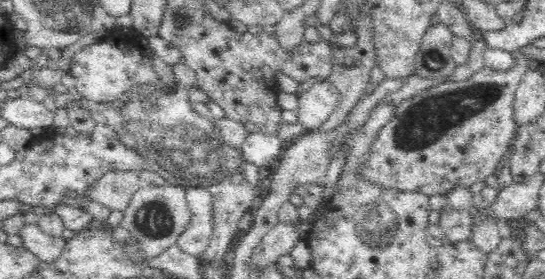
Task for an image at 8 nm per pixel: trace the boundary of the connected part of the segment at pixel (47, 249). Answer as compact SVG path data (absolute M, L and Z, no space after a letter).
M24 223L17 234L22 238L22 246L36 259L53 261L62 250L64 237L42 232L37 224Z

